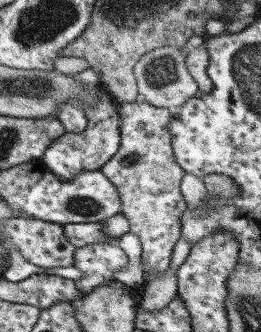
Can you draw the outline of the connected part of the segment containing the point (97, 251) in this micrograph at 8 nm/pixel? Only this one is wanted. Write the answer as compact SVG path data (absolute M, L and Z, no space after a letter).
M111 242L105 244L88 244L76 248L73 266L83 272L83 279L77 280L77 289L88 295L101 286L113 282L113 274L127 266L129 258L119 245Z

